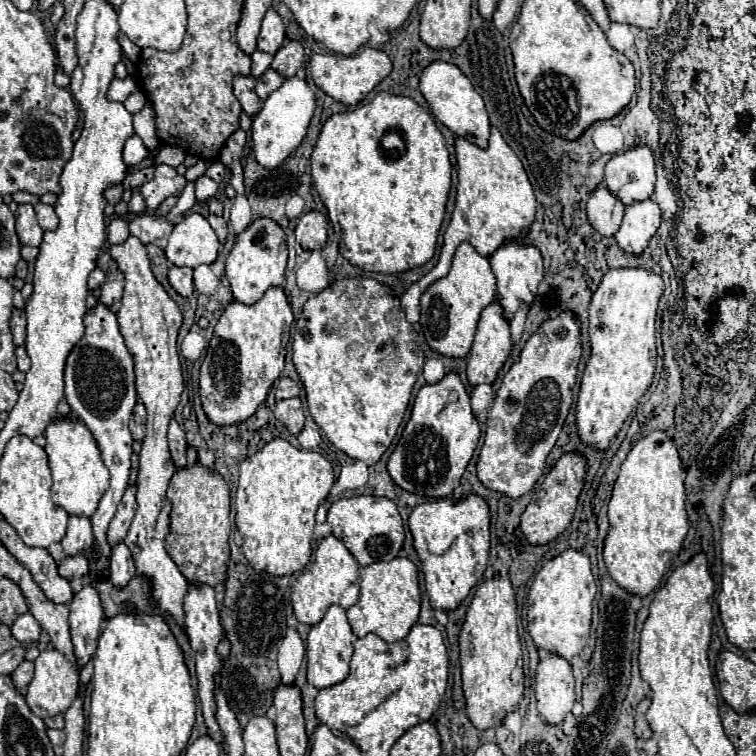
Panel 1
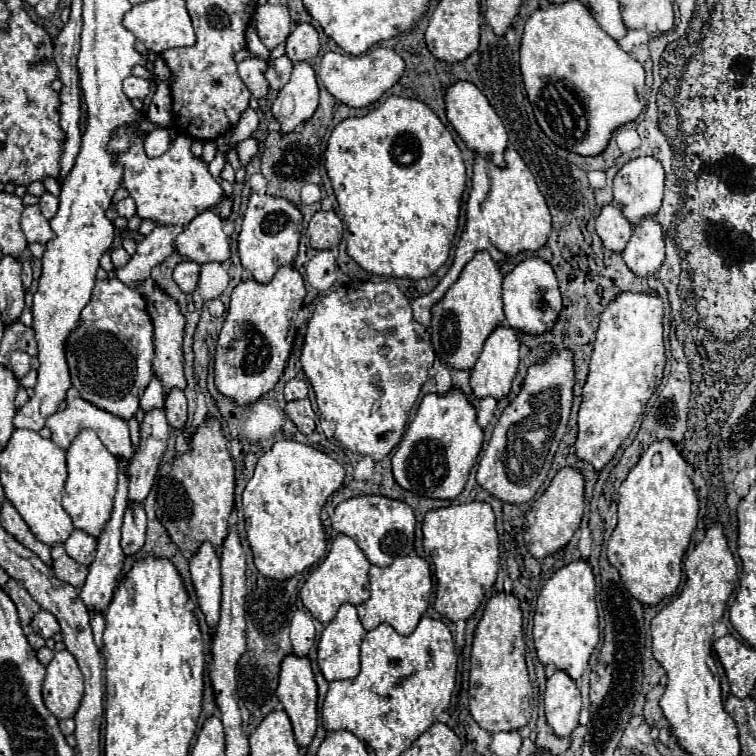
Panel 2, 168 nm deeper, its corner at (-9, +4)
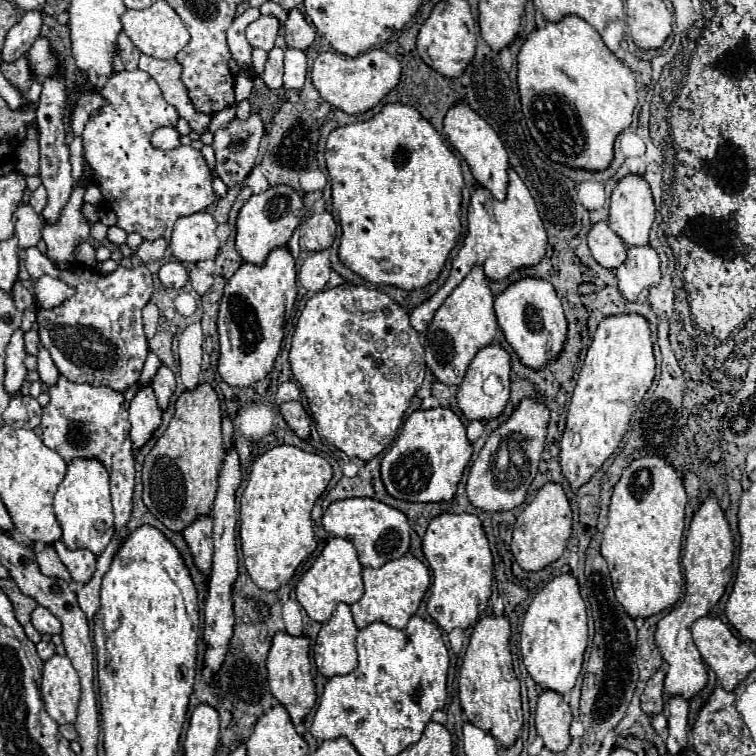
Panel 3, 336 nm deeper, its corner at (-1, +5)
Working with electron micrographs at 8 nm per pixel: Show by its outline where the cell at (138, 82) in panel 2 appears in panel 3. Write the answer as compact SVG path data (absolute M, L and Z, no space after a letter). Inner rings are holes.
M115 72L101 90L101 96L107 100L107 106L103 106L101 114L87 122L83 130L83 152L85 160L95 170L95 184L101 188L105 196L105 206L117 212L117 226L125 232L139 232L145 240L155 240L161 236L169 238L177 218L201 212L215 202L209 166L203 154L191 146L179 146L173 150L155 150L151 146L151 132L161 126L177 124L179 114L173 106L169 106L163 100L157 82L147 72Z

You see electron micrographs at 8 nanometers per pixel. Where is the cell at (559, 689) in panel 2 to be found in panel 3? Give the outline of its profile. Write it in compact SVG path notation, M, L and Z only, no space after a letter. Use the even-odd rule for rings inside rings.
M543 690L537 700L535 710L537 734L543 738L545 746L553 752L561 752L569 746L569 726L571 726L571 708L567 700L555 690Z

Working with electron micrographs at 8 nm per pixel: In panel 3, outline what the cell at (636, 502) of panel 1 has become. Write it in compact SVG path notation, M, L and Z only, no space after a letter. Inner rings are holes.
M643 456L633 460L621 474L619 482L613 488L611 504L609 504L609 524L603 532L601 540L601 556L609 564L613 590L619 604L631 614L631 618L647 618L671 608L679 598L684 588L684 578L681 576L681 540L685 530L685 504L687 492L677 476L675 468L667 464L659 456Z

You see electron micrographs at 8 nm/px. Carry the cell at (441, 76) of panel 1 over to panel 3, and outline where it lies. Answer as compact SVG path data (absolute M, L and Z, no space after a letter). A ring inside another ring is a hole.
M457 102L445 114L443 132L447 134L453 148L467 160L475 180L481 186L485 186L495 198L503 200L505 190L507 190L507 166L509 166L509 162L507 162L507 152L503 148L503 142L499 140L497 132L487 124L487 120L481 118L473 108L469 108L469 104Z

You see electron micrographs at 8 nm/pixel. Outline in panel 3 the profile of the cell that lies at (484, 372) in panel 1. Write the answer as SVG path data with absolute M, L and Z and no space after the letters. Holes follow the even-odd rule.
M491 342L475 354L457 390L457 406L467 416L467 420L489 420L497 418L503 412L509 400L509 372L511 372L511 356L501 344Z

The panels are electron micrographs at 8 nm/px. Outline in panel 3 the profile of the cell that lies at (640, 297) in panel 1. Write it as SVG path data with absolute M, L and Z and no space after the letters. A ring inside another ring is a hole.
M615 314L601 320L595 330L593 342L587 350L585 362L581 366L577 386L573 390L567 412L567 426L561 438L559 464L573 490L581 488L601 468L601 464L617 450L623 434L627 432L631 414L637 410L637 404L649 390L653 376L655 376L655 354L653 354L653 342L651 342L651 330L647 318L641 314Z

